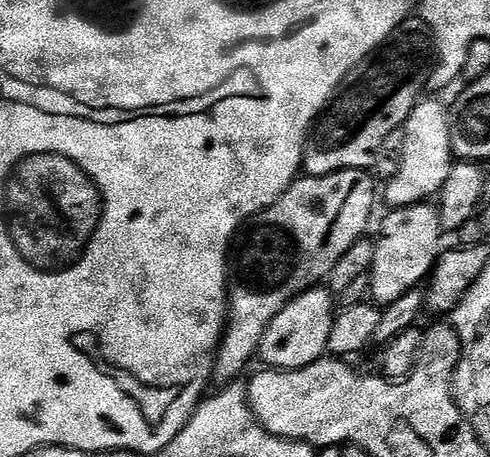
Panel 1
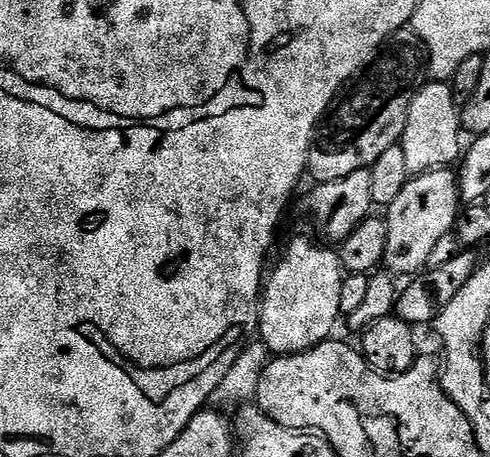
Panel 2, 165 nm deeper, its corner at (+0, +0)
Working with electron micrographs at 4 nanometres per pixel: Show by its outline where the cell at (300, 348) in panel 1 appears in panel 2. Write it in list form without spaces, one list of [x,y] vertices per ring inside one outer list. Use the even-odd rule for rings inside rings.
[[[308,236],[294,237],[288,244],[288,253],[281,258],[280,265],[273,272],[271,269],[263,285],[258,336],[268,347],[269,353],[306,352],[316,344],[321,344],[323,340],[329,339],[333,335],[332,327],[335,326],[336,320],[341,319],[342,282],[346,273],[340,261],[339,251],[327,243],[319,243],[315,244]]]

